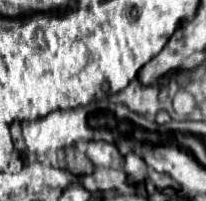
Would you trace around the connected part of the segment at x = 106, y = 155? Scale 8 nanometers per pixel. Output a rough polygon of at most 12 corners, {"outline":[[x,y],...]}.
{"outline":[[106,141],[88,143],[88,159],[96,167],[120,165],[122,155]]}

